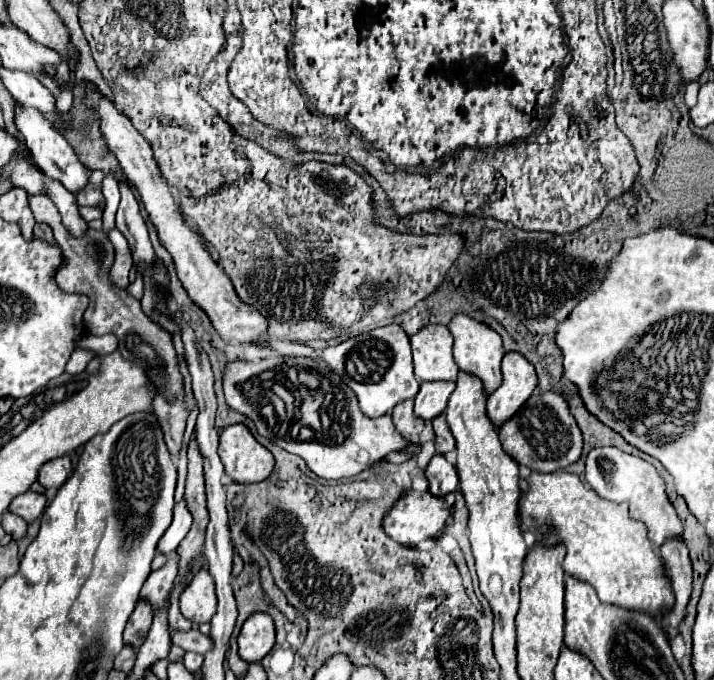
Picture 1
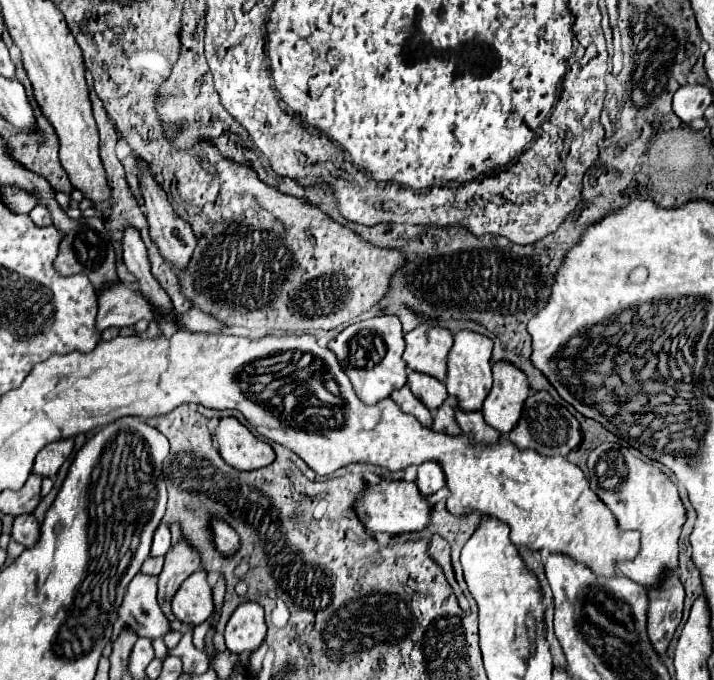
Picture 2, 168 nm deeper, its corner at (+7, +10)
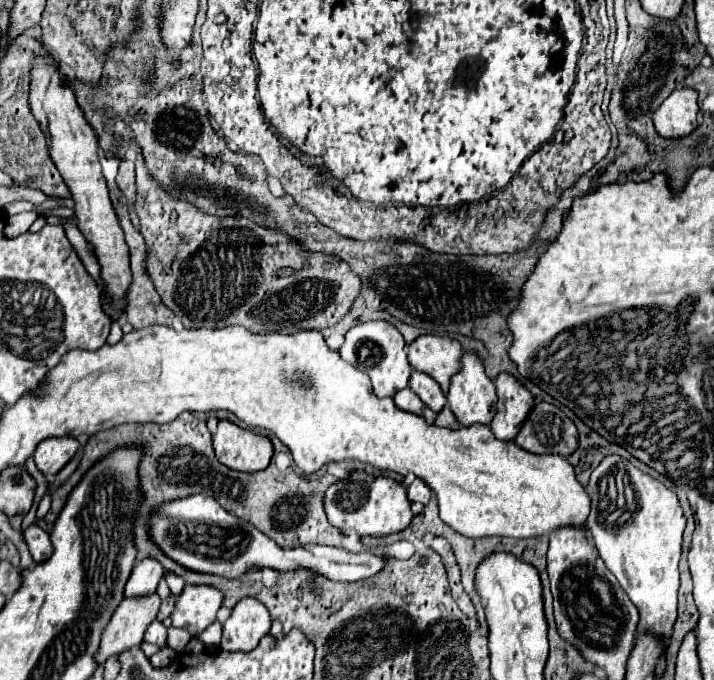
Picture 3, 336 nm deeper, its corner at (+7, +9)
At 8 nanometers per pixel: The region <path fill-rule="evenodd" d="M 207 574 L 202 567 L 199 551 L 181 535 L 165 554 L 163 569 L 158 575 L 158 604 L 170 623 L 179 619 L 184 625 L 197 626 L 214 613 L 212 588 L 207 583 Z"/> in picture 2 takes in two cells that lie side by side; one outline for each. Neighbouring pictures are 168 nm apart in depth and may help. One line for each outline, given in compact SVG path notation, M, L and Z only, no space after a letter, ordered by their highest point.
M184 535L164 556L163 569L158 575L158 604L170 623L176 617L172 611L172 599L179 586L202 566L199 551Z
M201 566L179 586L172 599L172 611L184 625L203 623L214 613L212 588L207 583L207 572Z

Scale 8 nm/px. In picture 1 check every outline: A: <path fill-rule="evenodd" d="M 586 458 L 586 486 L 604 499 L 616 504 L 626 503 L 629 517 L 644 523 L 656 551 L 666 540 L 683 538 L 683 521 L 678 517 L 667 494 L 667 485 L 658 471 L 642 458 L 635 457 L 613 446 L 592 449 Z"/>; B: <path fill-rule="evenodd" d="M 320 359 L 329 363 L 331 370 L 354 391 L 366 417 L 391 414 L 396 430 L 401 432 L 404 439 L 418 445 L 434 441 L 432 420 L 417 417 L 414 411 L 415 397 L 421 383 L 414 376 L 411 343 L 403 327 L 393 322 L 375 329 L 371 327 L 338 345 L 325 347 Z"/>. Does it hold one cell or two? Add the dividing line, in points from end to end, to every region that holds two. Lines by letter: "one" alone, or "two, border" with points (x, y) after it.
A: one
B: two, border (414, 398), (402, 400), (391, 413)

